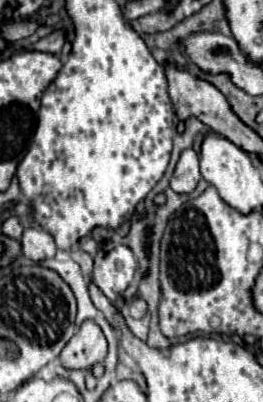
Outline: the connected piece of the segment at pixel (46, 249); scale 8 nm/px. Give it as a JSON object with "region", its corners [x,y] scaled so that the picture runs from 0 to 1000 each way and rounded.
{"region":[[[133,565],[95,570],[95,580],[80,590],[80,619],[125,649],[163,649],[179,639],[209,639],[209,629],[217,629],[202,590],[179,575],[133,570]]]}

